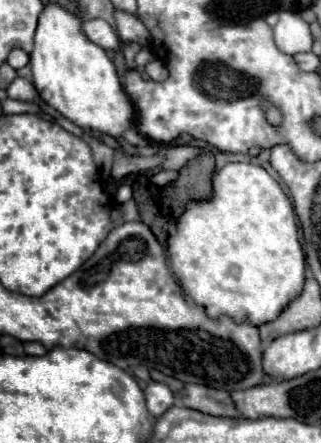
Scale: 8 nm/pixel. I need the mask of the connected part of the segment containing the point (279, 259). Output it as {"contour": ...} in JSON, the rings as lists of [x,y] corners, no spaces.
{"contour":[[[237,162],[237,164],[227,164],[223,166],[215,176],[213,176],[213,198],[209,202],[189,202],[187,210],[183,212],[183,216],[177,222],[177,234],[169,238],[169,264],[175,272],[175,276],[179,278],[185,294],[197,304],[203,306],[207,316],[211,320],[217,320],[221,316],[227,316],[231,320],[235,320],[235,324],[253,324],[253,326],[261,326],[265,322],[273,322],[279,318],[279,314],[301,294],[303,284],[305,284],[305,254],[301,250],[299,244],[299,236],[297,236],[297,224],[295,224],[295,212],[293,212],[293,204],[289,202],[287,194],[283,192],[283,188],[279,186],[279,182],[261,166],[255,164],[247,164],[247,162]]]}

